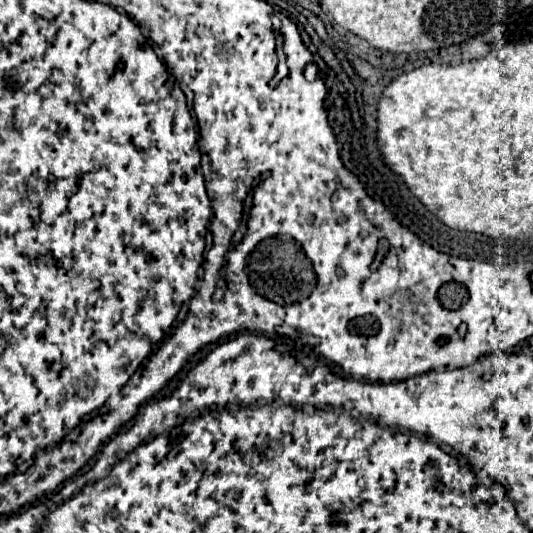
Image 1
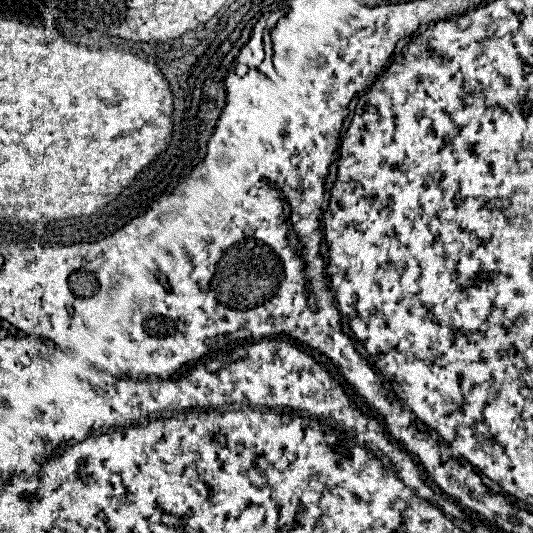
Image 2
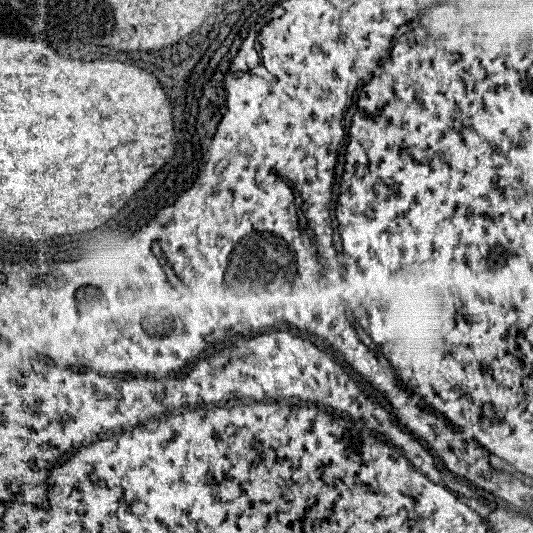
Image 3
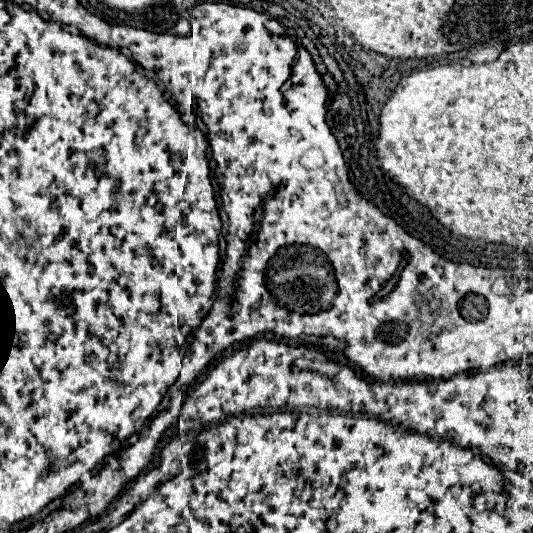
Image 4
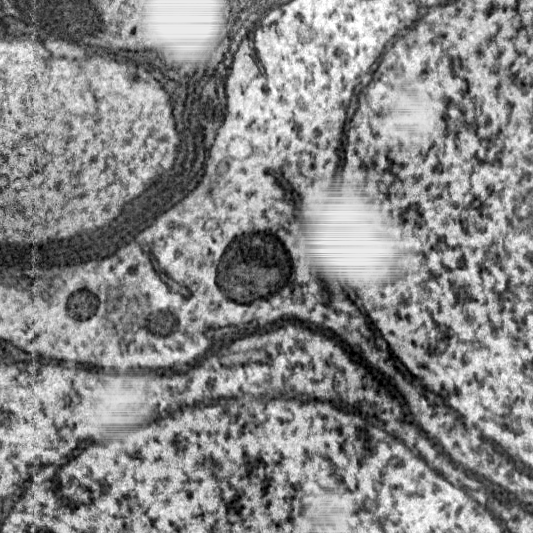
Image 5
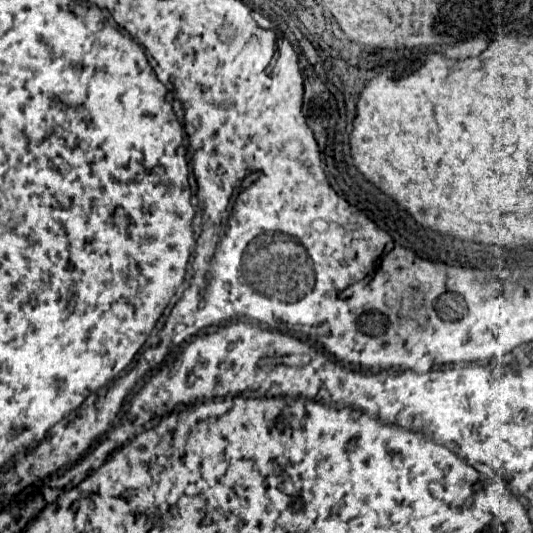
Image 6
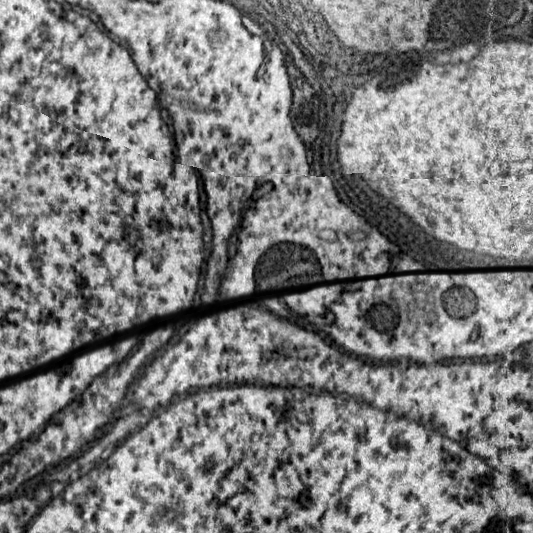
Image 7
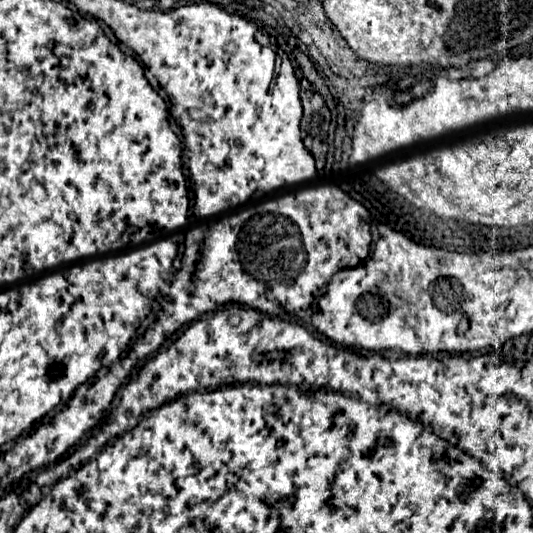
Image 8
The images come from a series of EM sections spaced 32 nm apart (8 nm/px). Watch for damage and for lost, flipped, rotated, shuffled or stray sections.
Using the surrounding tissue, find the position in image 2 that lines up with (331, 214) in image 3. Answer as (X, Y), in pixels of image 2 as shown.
(322, 225)

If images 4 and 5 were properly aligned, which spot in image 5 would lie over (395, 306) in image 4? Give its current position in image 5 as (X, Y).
(160, 298)

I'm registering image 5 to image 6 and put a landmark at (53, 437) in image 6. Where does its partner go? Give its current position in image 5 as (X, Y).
(479, 437)

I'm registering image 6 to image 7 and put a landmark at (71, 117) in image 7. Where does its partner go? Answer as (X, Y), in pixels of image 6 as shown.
(79, 112)

